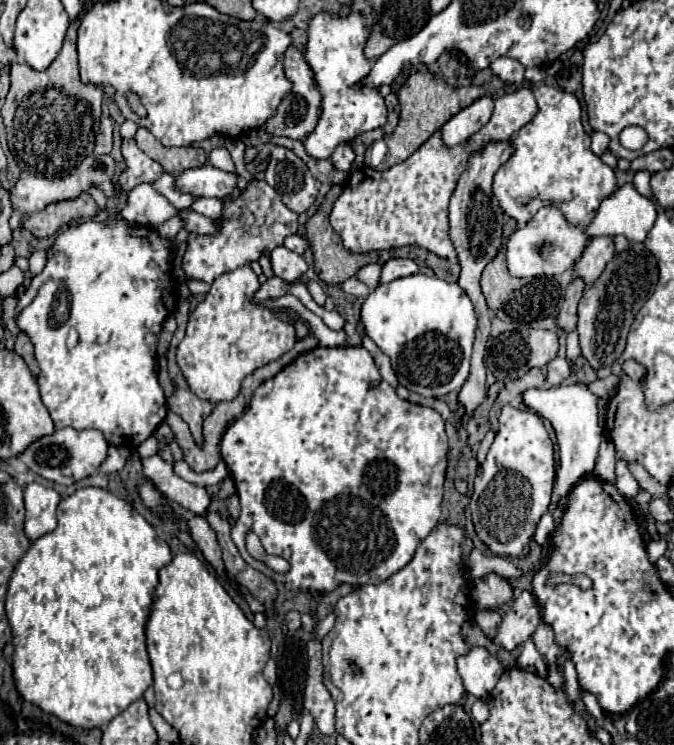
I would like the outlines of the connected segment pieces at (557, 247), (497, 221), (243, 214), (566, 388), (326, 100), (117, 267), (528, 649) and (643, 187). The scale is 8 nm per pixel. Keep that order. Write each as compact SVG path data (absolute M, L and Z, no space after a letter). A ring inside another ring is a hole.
M545 205L533 215L533 219L529 219L523 227L517 227L507 239L507 269L513 277L561 275L563 271L573 267L587 243L589 237L583 227L571 225L565 215L561 215L559 207Z
M485 143L485 147L481 151L477 151L477 155L471 155L467 161L465 171L461 173L457 187L453 191L451 197L451 207L449 207L449 221L451 221L451 239L455 243L457 255L459 255L459 263L461 263L461 275L459 275L459 285L467 291L469 299L473 301L475 313L479 317L479 327L477 327L477 337L475 337L475 345L473 345L473 357L471 357L471 373L469 379L465 381L465 385L461 387L457 401L465 407L465 415L471 415L485 399L485 363L483 363L483 355L485 355L485 343L491 331L491 323L489 323L489 307L485 303L485 297L481 293L479 287L479 279L481 279L481 271L485 269L485 265L489 263L489 259L495 257L495 253L499 251L501 245L501 235L503 235L503 223L505 223L505 215L497 203L497 199L493 197L493 175L497 173L497 169L507 163L507 159L513 155L513 145L509 143Z
M251 181L239 199L225 205L219 221L221 231L215 235L189 235L187 251L183 255L183 269L187 277L213 283L219 275L257 261L261 253L269 255L277 245L283 245L287 235L297 233L297 213L289 211L265 181Z
M573 383L573 385L559 385L559 387L543 387L543 389L527 389L523 395L523 403L539 413L541 417L549 419L555 433L557 433L557 445L559 445L559 471L557 471L557 481L555 481L555 489L553 489L553 497L549 503L547 513L541 517L539 525L537 525L537 533L535 533L535 541L541 547L549 547L551 535L555 531L553 525L553 511L559 507L561 497L565 497L569 493L569 489L589 471L593 471L595 467L595 459L597 459L597 449L599 443L603 439L603 429L597 423L597 395L593 395L583 383Z
M319 13L311 19L307 33L309 39L305 61L315 73L315 81L323 97L323 113L315 131L305 141L305 151L313 159L329 159L339 143L351 141L365 131L383 127L383 123L387 121L387 109L377 89L353 89L353 83L363 79L373 65L373 61L363 55L363 47L371 31L359 13L353 13L345 19L331 17L331 13Z
M115 213L101 223L85 221L65 227L47 249L43 273L51 273L51 277L17 315L17 327L33 339L35 357L41 367L37 383L55 429L99 429L111 445L135 447L151 437L165 419L167 405L155 375L155 349L163 323L177 303L177 289L171 275L173 243L175 239L161 237L153 227L129 225ZM71 331L77 331L75 345L69 343Z
M531 637L523 643L523 651L521 651L519 659L517 659L517 665L519 665L523 671L531 671L531 673L535 673L535 675L539 675L539 677L547 677L547 665L545 665L545 661L541 659L539 651L535 649Z
M637 171L635 173L635 179L633 179L633 183L635 183L635 187L637 187L637 191L641 193L641 195L645 195L645 197L653 197L653 191L651 191L651 185L649 185L649 179L651 179L651 171Z

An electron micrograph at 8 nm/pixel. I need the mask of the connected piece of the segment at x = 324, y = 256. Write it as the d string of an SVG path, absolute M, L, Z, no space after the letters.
M333 185L325 195L315 215L305 223L307 239L313 251L313 267L323 283L337 285L345 281L345 247L339 235L329 225L329 213L343 191L341 185Z

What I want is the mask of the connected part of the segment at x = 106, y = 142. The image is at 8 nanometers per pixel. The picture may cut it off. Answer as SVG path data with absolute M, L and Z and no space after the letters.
M103 117L101 129L99 129L97 141L95 141L95 155L111 153L111 147L113 147L113 121L111 121L111 117Z

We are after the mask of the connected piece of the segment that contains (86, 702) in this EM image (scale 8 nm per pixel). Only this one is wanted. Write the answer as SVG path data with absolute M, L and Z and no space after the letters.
M85 487L85 489L77 489L71 497L61 499L61 503L57 507L57 521L59 521L59 525L55 531L51 531L31 543L29 551L17 563L13 577L9 581L5 611L7 611L9 627L13 631L13 645L15 645L13 679L15 679L17 691L23 695L25 701L41 707L45 713L51 713L73 727L93 729L93 727L101 727L101 725L109 723L113 717L117 717L121 711L125 711L133 701L141 699L145 689L153 683L151 663L149 663L149 655L147 655L147 647L145 647L145 625L147 625L147 619L151 613L155 587L159 583L157 573L161 567L171 563L173 555L169 551L169 545L157 537L155 529L139 513L135 513L133 507L125 499L109 493L107 489Z

